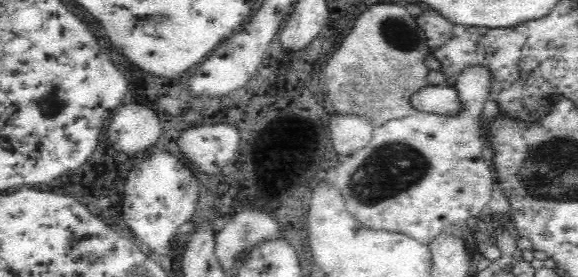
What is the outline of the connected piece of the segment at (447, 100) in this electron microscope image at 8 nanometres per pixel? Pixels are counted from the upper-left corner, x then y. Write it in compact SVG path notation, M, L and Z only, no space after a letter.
M428 84L411 97L416 110L430 111L434 114L448 115L460 107L458 93L453 87L443 84Z

